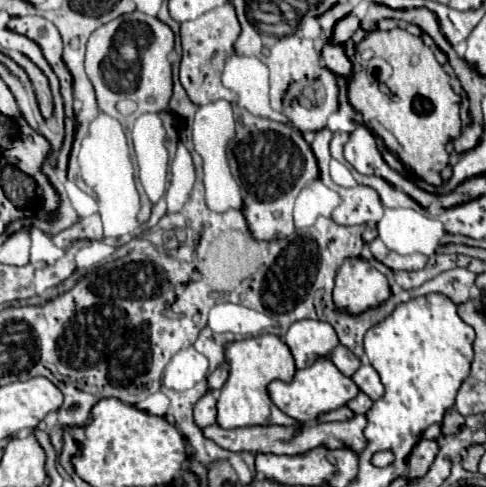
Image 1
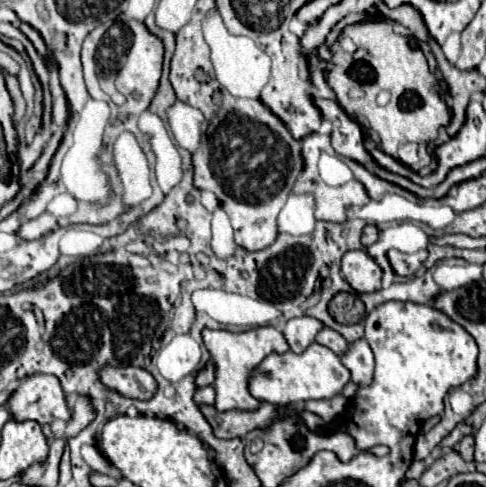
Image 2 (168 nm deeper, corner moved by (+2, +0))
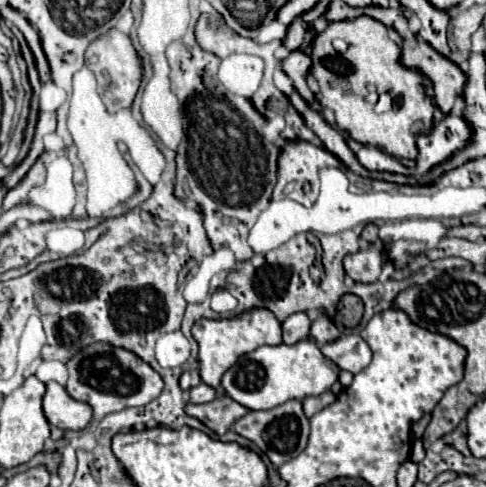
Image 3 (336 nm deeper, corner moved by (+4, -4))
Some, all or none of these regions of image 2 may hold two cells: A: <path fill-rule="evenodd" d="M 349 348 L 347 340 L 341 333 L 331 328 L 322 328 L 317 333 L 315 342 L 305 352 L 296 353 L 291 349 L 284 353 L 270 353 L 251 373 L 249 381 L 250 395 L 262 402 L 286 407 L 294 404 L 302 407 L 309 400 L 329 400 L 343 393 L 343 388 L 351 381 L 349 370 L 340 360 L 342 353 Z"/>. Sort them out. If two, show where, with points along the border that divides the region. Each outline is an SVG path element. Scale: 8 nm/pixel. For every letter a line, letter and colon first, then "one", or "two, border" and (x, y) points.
A: two, border (315, 342), (325, 345), (339, 357)

